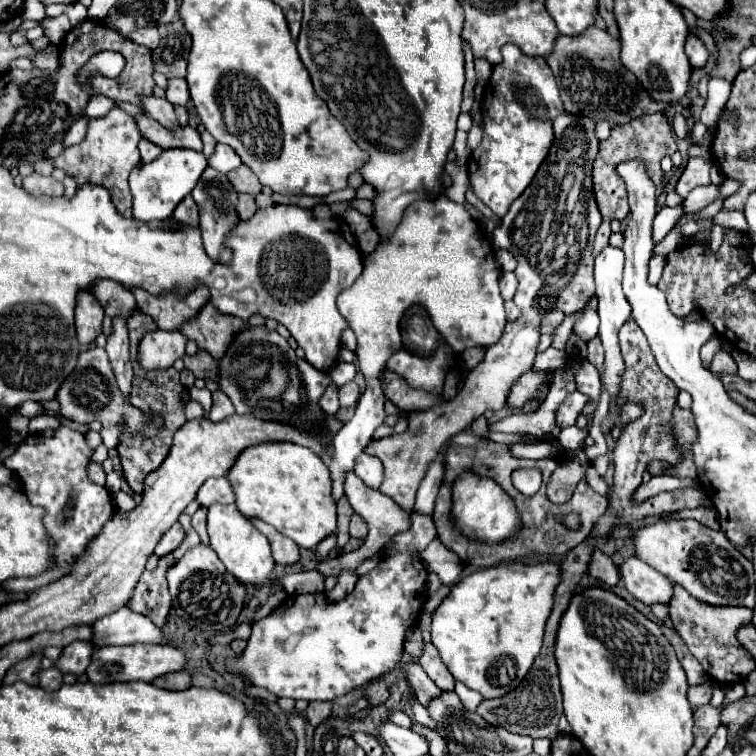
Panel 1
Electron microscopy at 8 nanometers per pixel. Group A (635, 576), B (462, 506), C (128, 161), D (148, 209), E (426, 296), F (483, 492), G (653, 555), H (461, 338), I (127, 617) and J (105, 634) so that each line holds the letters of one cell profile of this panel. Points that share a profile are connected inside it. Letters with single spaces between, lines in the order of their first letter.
A
B F
C
D
E H
G
I J

